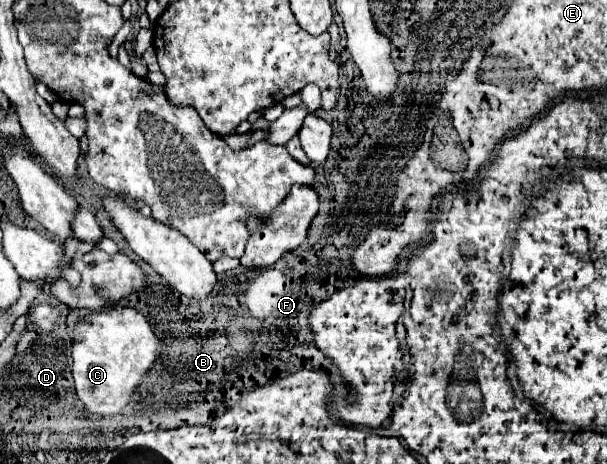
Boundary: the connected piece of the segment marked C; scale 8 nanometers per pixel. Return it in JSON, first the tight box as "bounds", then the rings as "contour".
{"bounds":[72,306,162,418],"contour":[[[116,306],[116,308],[96,312],[90,318],[80,320],[74,328],[74,346],[72,346],[72,358],[74,358],[72,374],[74,374],[74,382],[76,382],[78,400],[86,406],[86,410],[90,414],[94,414],[98,418],[118,414],[132,400],[132,396],[138,390],[144,376],[158,362],[158,358],[162,354],[160,346],[162,346],[162,340],[154,334],[148,320],[140,312],[136,312],[134,308]]]}

